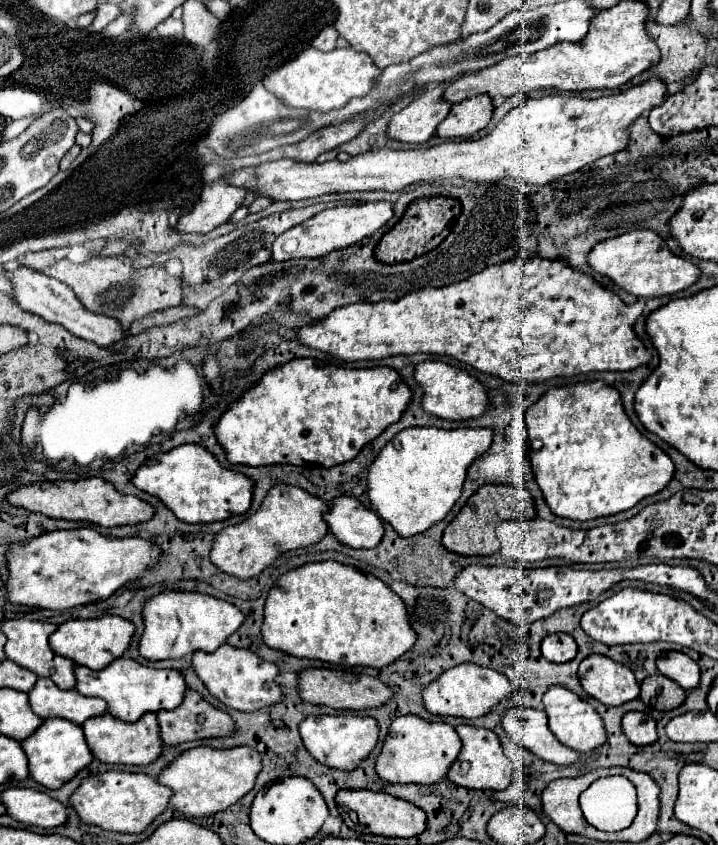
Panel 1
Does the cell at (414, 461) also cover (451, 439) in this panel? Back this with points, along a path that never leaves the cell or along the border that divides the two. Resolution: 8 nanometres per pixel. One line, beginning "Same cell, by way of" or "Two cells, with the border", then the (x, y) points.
Same cell, by way of (432, 457)

